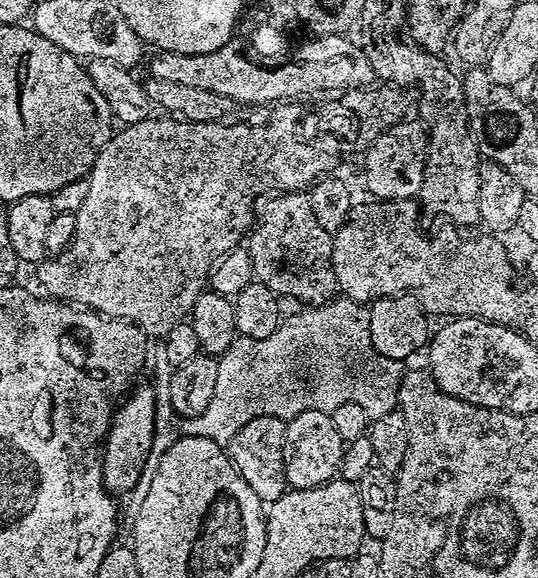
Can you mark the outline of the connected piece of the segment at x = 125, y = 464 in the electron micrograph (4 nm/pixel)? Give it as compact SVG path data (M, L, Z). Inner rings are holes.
M151 385L140 386L135 390L136 387L117 405L108 426L108 437L102 443L104 488L116 496L134 489L140 477L142 482L148 453L152 454L154 450L152 441L156 435L156 391Z

